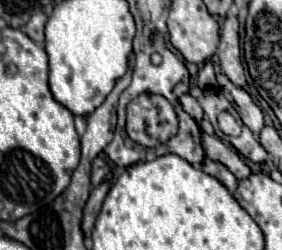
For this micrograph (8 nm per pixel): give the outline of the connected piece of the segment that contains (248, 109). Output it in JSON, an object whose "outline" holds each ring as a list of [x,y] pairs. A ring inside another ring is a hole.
{"outline":[[[217,75],[217,83],[219,83],[219,87],[223,89],[223,93],[235,101],[235,109],[237,109],[239,117],[243,119],[243,123],[257,135],[257,133],[261,131],[261,127],[263,127],[263,113],[261,113],[261,109],[251,101],[249,93],[247,93],[245,89],[233,85],[233,83],[229,81],[229,77],[225,77],[225,75]]]}

